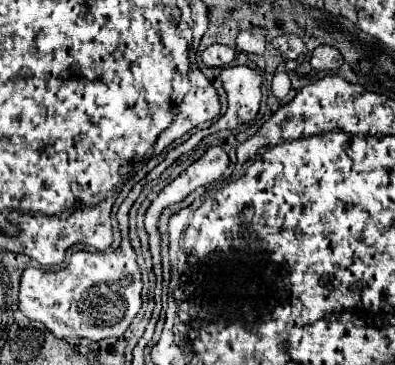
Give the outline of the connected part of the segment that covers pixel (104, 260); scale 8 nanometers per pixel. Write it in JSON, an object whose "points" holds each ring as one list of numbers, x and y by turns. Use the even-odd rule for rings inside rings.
{"points":[[127,221,119,223,121,229,121,245,113,253,101,253,101,251,73,251,71,261,61,271,45,271,29,267,21,275,19,285,19,311,33,319,43,323,57,339,69,339,69,337,83,337,89,341,101,341,105,337,123,337,131,321,135,319,139,307,141,307,141,273,135,261,135,253,131,249,129,237,127,237]]}

